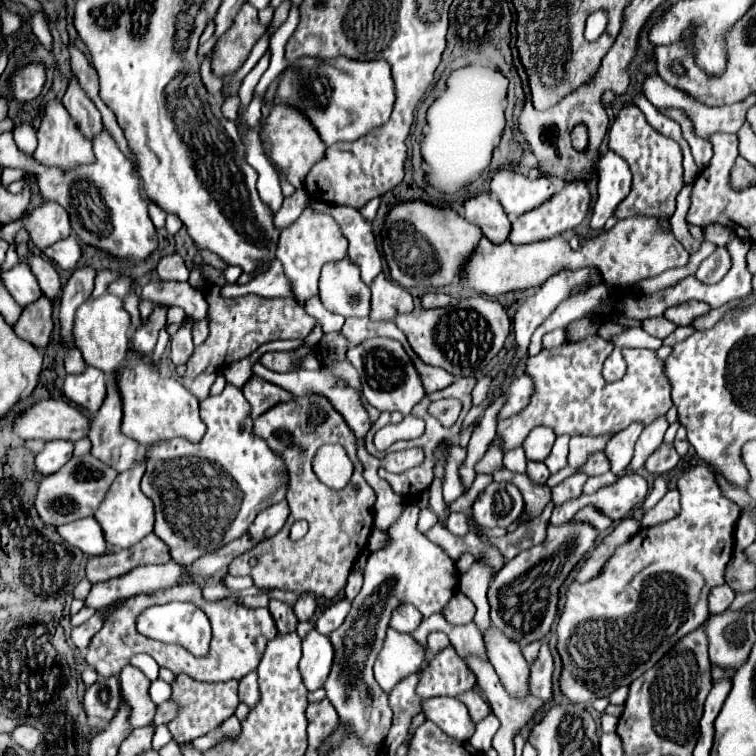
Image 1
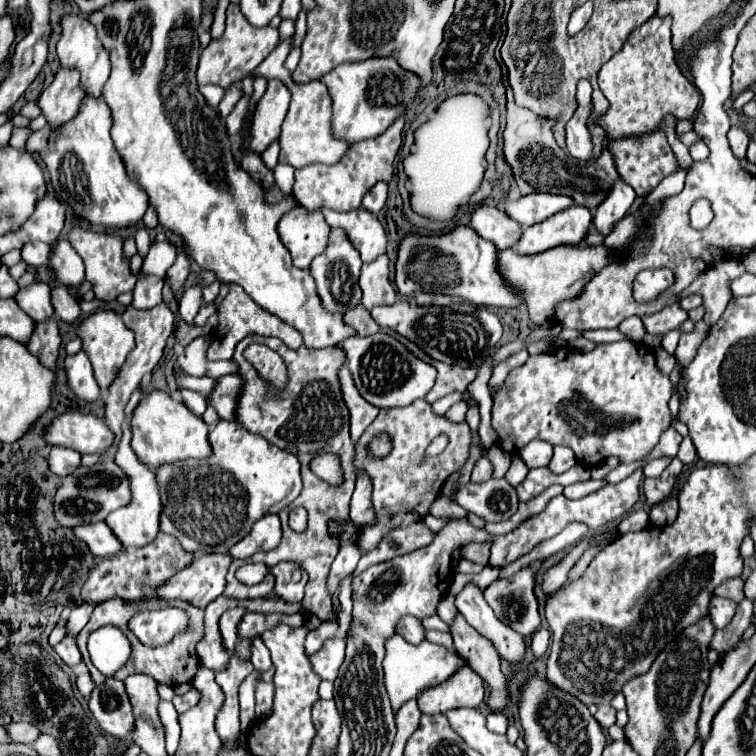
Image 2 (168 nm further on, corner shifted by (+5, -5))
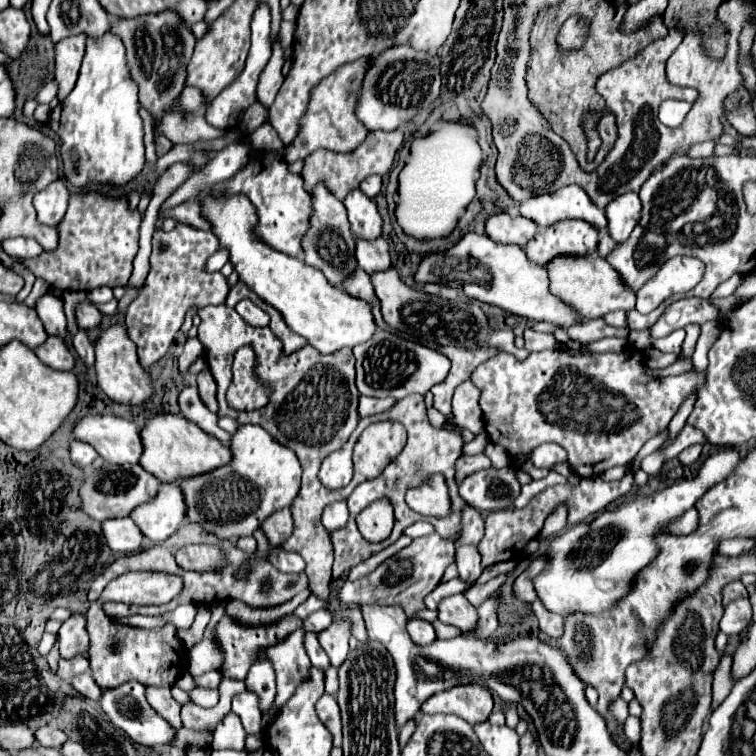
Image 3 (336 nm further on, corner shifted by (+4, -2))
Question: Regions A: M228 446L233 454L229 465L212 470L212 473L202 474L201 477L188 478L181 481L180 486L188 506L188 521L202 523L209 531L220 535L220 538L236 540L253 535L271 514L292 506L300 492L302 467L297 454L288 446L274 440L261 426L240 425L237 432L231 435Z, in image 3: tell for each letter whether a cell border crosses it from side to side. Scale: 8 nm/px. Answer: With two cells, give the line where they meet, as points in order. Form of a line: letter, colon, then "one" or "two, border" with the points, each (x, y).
A: one

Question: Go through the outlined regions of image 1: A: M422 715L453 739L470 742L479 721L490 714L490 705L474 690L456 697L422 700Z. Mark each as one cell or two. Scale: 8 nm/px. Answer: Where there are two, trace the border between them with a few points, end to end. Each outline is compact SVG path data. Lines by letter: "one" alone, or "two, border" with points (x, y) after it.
A: two, border (455, 697), (465, 706), (470, 717), (476, 723)

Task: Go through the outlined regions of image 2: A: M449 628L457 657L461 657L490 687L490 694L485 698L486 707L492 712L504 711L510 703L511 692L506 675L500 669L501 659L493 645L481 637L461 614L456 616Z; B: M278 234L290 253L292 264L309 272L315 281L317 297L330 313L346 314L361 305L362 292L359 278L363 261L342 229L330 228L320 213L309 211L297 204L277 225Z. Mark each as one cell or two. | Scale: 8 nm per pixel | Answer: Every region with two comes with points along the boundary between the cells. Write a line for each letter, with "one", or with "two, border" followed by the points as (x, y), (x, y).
A: one
B: two, border (331, 228), (327, 246), (311, 261), (309, 271)

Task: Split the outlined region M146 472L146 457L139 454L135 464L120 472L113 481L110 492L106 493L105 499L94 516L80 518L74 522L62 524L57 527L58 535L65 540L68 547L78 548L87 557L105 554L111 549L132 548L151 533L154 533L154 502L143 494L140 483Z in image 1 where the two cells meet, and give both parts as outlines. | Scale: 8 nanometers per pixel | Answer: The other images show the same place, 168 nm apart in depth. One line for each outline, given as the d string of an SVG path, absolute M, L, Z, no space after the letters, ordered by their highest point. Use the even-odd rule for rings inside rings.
M141 453L129 470L119 473L119 476L113 481L110 492L106 493L105 499L94 513L95 519L104 532L106 543L111 549L132 548L145 536L154 533L154 502L143 494L140 487L145 472L146 457Z
M94 516L62 524L57 527L57 532L68 547L78 548L87 557L105 554L110 550L101 525L98 524Z

